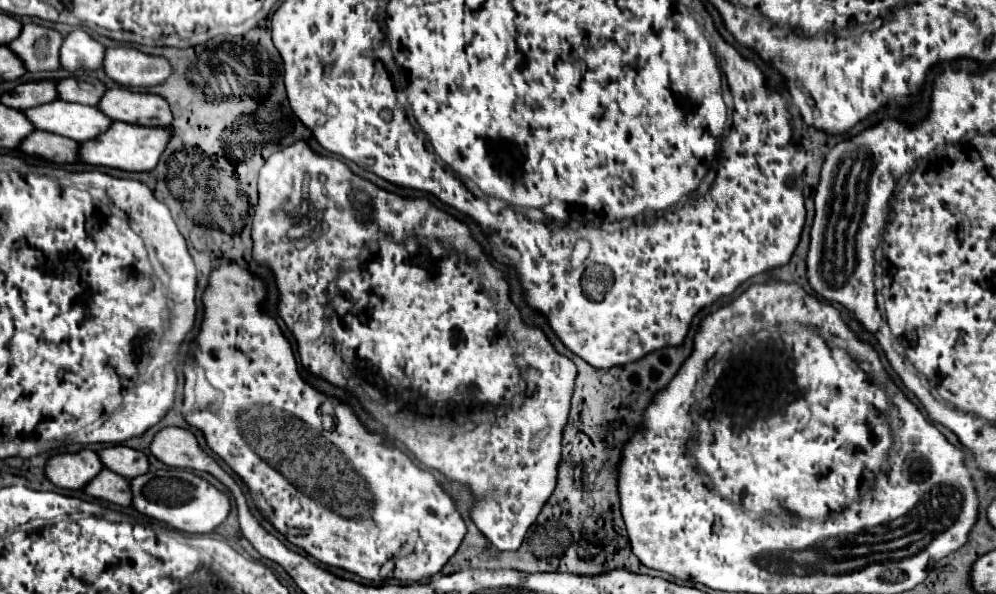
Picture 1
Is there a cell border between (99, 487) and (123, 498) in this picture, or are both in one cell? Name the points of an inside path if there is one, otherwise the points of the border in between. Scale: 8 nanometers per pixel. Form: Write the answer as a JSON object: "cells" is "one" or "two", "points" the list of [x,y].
{"cells":"one","points":[[109,494]]}

